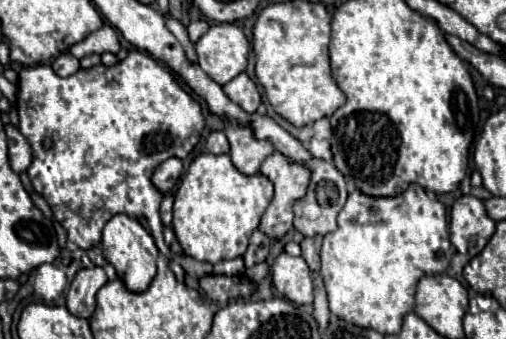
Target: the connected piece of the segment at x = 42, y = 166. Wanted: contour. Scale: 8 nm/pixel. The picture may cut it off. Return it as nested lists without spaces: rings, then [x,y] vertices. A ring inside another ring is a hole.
[[[134,49],[114,67],[96,65],[92,69],[80,69],[70,77],[58,77],[50,65],[24,67],[18,79],[18,115],[20,133],[32,147],[32,165],[28,167],[32,187],[48,201],[54,219],[66,229],[72,243],[80,249],[100,245],[106,221],[112,215],[124,213],[134,219],[146,219],[152,227],[156,247],[166,257],[172,257],[162,239],[162,221],[158,213],[162,193],[154,189],[150,177],[168,157],[188,157],[204,129],[204,115],[202,105],[180,87],[166,65],[158,63],[148,53]],[[46,139],[52,141],[50,149],[44,147]]]

